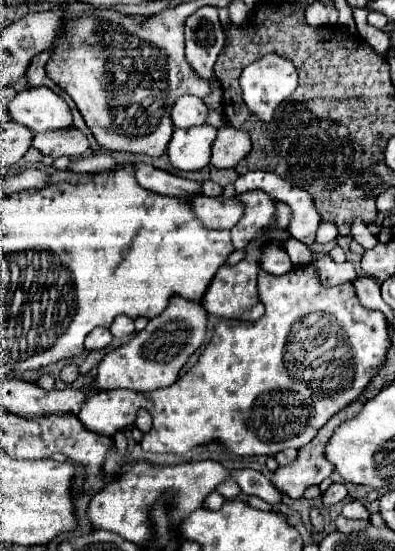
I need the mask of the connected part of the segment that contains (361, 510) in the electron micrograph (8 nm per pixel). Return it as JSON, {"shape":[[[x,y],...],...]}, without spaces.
{"shape":[[[351,500],[343,504],[343,516],[353,518],[353,520],[369,520],[367,508],[359,500]]]}

